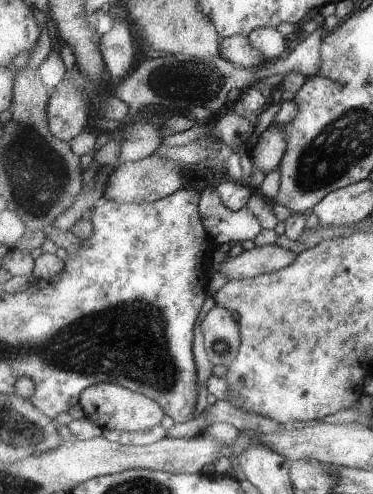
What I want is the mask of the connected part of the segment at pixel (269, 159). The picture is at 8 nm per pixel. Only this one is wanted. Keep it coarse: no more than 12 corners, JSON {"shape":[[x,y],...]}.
{"shape":[[278,124],[259,136],[252,156],[266,172],[279,167],[288,148]]}

